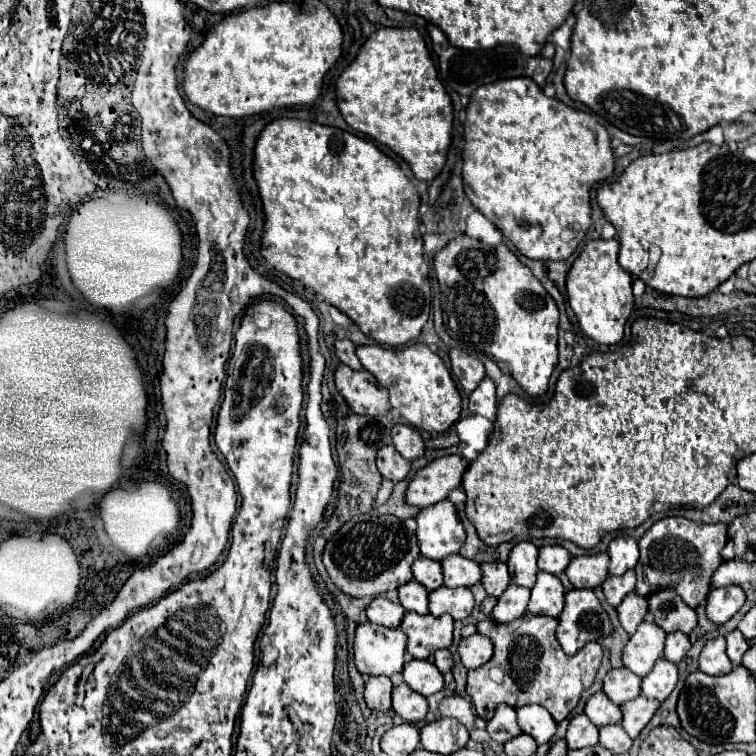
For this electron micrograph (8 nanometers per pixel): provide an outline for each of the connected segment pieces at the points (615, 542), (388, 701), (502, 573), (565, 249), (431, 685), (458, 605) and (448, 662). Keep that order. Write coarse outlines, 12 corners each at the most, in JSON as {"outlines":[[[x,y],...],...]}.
{"outlines":[[[618,535],[608,545],[610,575],[638,563],[638,543]],[[368,677],[364,699],[370,709],[392,709],[392,681]],[[482,563],[480,583],[492,597],[510,585],[506,563]],[[532,79],[466,107],[470,203],[568,259],[614,171],[598,118]],[[406,661],[402,677],[416,693],[434,695],[444,687],[430,661]],[[440,587],[428,595],[428,611],[452,619],[472,613],[474,597],[466,587]],[[448,649],[434,653],[434,665],[442,673],[452,669]]]}

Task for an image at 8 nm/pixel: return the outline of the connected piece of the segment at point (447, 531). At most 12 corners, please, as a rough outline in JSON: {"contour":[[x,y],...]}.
{"contour":[[450,501],[420,509],[422,557],[442,561],[466,541]]}

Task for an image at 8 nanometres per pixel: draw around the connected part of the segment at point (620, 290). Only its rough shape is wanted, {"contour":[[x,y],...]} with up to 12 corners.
{"contour":[[592,239],[566,275],[586,337],[614,345],[632,313],[616,239]]}

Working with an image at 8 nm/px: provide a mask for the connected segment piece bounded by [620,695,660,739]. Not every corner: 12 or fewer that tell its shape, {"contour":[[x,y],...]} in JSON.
{"contour":[[644,695],[620,705],[630,739],[648,725],[660,703]]}

